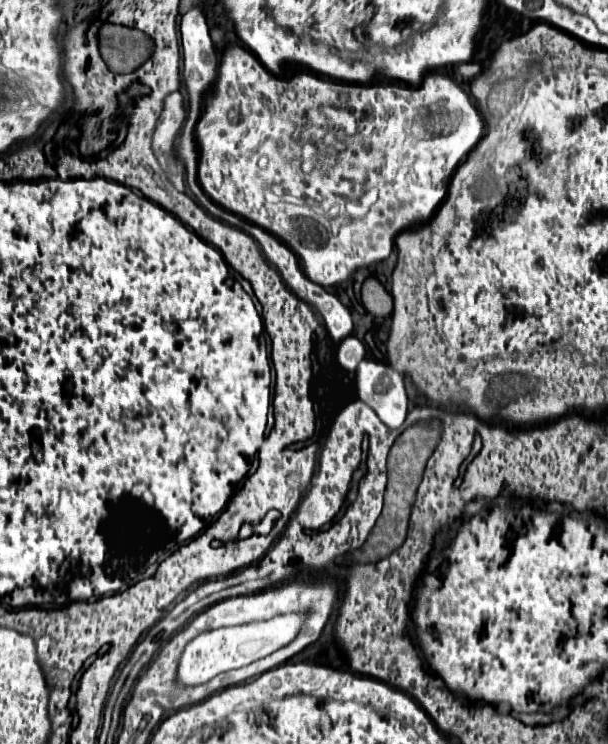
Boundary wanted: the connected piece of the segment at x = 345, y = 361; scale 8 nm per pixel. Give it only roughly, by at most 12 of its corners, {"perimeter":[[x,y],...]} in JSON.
{"perimeter":[[355,336],[339,344],[337,360],[353,372],[363,358],[365,346]]}

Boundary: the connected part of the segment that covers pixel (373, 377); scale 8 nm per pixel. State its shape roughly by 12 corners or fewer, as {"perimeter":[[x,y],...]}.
{"perimeter":[[363,360],[357,396],[397,430],[407,416],[403,376]]}

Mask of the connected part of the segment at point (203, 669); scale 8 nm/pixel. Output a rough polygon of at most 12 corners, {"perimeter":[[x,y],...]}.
{"perimeter":[[309,612],[205,630],[183,648],[177,688],[287,646]]}

